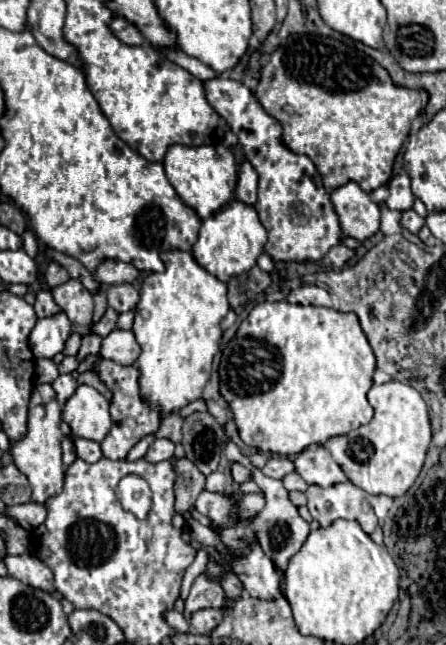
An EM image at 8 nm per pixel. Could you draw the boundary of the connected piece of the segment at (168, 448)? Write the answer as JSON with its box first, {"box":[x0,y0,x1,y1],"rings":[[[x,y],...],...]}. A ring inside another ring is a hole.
{"box":[143,439,175,463],"rings":[[[155,439],[151,443],[151,447],[147,449],[147,453],[143,455],[143,459],[149,461],[149,463],[167,461],[167,459],[173,457],[173,451],[175,451],[175,445],[169,439]]]}

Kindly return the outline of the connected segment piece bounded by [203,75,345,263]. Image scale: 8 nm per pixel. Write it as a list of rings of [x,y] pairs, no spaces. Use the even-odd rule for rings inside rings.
[[[221,75],[213,81],[203,81],[203,85],[209,105],[213,105],[213,109],[217,109],[217,113],[221,113],[229,123],[243,147],[245,159],[259,175],[259,199],[255,209],[269,235],[265,253],[283,263],[317,261],[325,257],[327,251],[339,245],[345,235],[341,233],[337,213],[333,211],[329,193],[325,191],[313,161],[307,155],[289,151],[281,143],[281,123],[261,109],[259,101],[243,83]]]

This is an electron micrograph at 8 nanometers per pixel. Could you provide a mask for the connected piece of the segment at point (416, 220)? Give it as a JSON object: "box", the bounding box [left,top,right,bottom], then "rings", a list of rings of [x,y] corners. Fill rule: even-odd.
{"box":[401,209,425,233],"rings":[[[407,209],[407,211],[401,213],[401,225],[405,229],[409,229],[411,233],[419,233],[419,229],[425,225],[425,219],[419,217],[413,209]]]}

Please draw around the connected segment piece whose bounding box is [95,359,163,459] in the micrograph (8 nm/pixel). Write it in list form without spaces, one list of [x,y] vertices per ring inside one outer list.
[[[101,361],[99,365],[95,365],[97,375],[101,377],[101,381],[111,389],[113,393],[113,401],[111,401],[111,421],[113,427],[107,433],[107,437],[101,441],[101,453],[107,459],[125,459],[125,455],[129,453],[129,449],[143,439],[149,433],[155,433],[163,421],[161,409],[159,407],[151,407],[147,403],[143,403],[143,399],[139,397],[139,371],[137,367],[121,367],[113,361]]]

